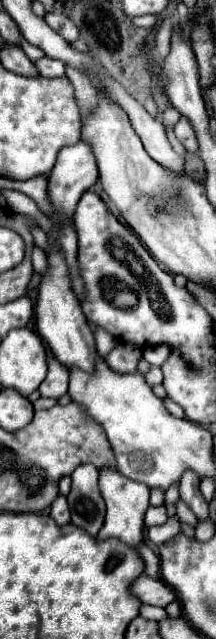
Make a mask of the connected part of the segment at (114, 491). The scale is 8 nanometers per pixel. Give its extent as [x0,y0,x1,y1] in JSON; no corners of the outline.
[97,469,149,549]

